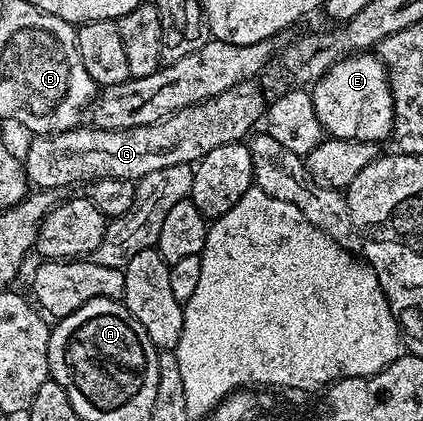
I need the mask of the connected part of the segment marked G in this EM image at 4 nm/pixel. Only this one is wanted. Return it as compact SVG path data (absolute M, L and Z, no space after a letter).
M256 80L239 83L228 91L223 91L221 95L214 96L211 100L182 108L181 111L175 112L163 121L158 121L157 124L143 124L141 127L129 129L96 129L93 125L88 125L88 127L79 125L61 133L36 134L30 138L31 143L25 155L23 154L27 180L40 190L57 191L59 187L69 187L79 181L89 183L97 178L119 178L135 183L145 175L164 167L197 163L215 147L244 140L252 132L251 127L258 120L259 122L262 120L266 112L267 98L265 99L258 85Z

